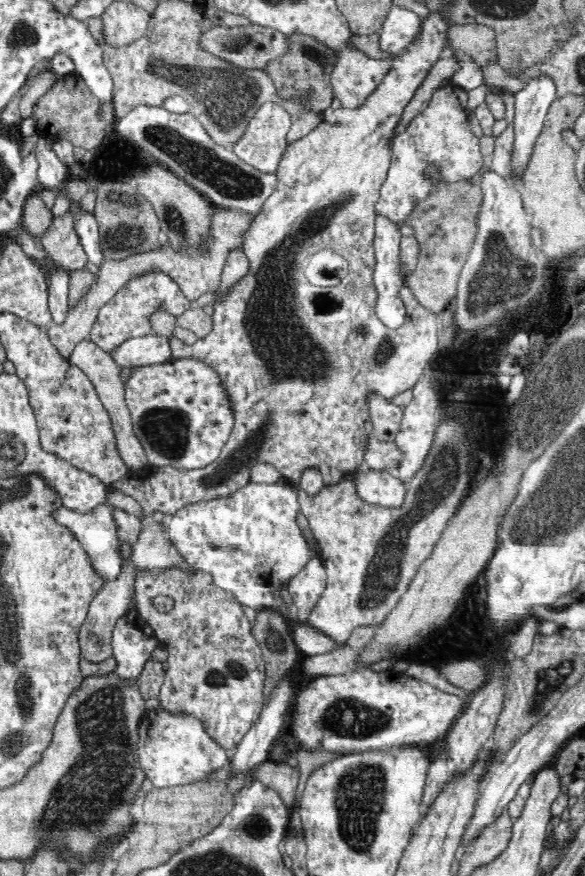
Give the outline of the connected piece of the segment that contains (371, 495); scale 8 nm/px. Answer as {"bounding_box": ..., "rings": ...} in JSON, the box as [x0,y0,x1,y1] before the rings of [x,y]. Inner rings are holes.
{"bounding_box":[347,469,408,509],"rings":[[[357,469],[354,472],[350,472],[347,478],[357,478],[357,482],[359,482],[358,493],[360,493],[361,498],[365,499],[365,502],[369,502],[369,504],[386,506],[388,509],[398,508],[404,504],[408,486],[398,479],[395,472],[378,470],[360,472],[359,469]]]}

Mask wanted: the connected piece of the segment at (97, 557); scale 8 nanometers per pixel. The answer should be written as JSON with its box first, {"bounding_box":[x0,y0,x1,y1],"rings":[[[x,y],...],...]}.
{"bounding_box":[52,506,119,583],"rings":[[[64,506],[56,508],[52,517],[67,526],[80,539],[98,569],[103,583],[114,579],[119,572],[119,540],[115,538],[114,520],[110,509],[98,506],[90,514],[76,513]]]}

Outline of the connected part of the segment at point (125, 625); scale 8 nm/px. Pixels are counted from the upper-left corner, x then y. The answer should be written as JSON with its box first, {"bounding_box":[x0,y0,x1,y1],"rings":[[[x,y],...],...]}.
{"bounding_box":[111,604,157,682],"rings":[[[136,604],[134,606],[134,608],[126,610],[126,614],[122,618],[118,618],[111,636],[112,657],[117,662],[117,669],[113,672],[126,682],[134,682],[138,678],[143,670],[143,664],[146,663],[147,652],[154,650],[155,639],[157,638],[154,629],[140,617]]]}

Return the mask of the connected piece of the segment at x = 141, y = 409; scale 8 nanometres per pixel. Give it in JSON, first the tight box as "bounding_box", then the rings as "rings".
{"bounding_box":[124,359,234,471],"rings":[[[176,359],[165,364],[152,364],[139,368],[124,386],[124,390],[133,431],[141,442],[150,465],[195,471],[209,466],[220,456],[223,444],[230,435],[234,416],[228,403],[228,395],[219,386],[219,381],[210,367],[202,363],[194,363],[194,361]]]}

